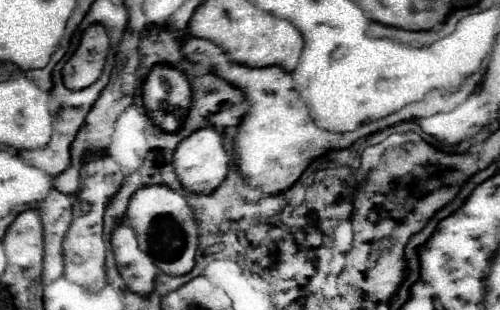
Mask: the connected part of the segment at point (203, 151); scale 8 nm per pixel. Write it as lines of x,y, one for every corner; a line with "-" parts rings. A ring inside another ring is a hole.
210,128
210,130
196,130
194,134
190,134
190,138
184,138
176,152
174,152
174,170
176,176
180,180
180,184
194,194
212,194
222,180
226,178
228,172
228,154
222,146
222,138
220,134

